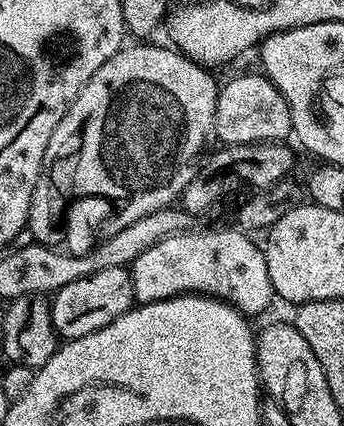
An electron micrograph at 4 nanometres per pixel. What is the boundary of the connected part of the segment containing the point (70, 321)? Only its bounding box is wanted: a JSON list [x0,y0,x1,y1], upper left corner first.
[50,267,136,339]

